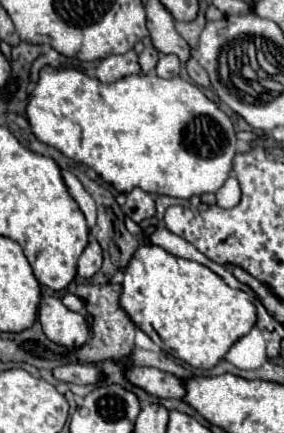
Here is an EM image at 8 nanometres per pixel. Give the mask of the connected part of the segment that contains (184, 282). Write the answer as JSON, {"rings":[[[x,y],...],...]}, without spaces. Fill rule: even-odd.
{"rings":[[[140,245],[132,255],[124,271],[120,307],[126,311],[130,321],[138,325],[162,351],[198,369],[212,369],[228,353],[228,349],[256,323],[256,307],[248,293],[228,287],[224,279],[206,265],[180,259],[158,245]]]}

